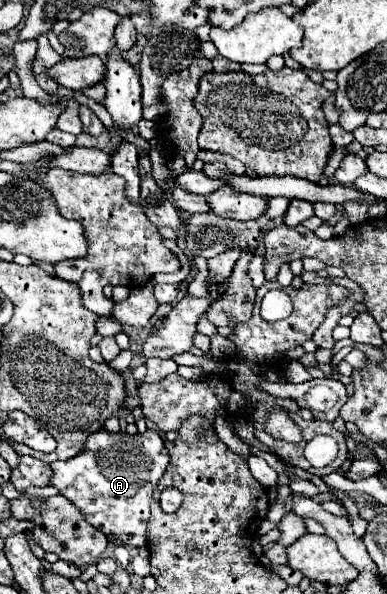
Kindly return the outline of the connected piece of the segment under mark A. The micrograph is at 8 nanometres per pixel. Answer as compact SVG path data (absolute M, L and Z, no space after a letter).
M106 428L92 432L86 440L84 450L64 462L52 462L50 486L54 486L64 498L68 498L84 516L84 520L100 530L102 534L114 534L118 540L130 546L146 546L146 524L150 518L150 496L154 492L154 484L162 478L166 466L170 462L170 454L164 446L162 436L156 430L146 430L144 434L126 434L126 432L108 432Z

